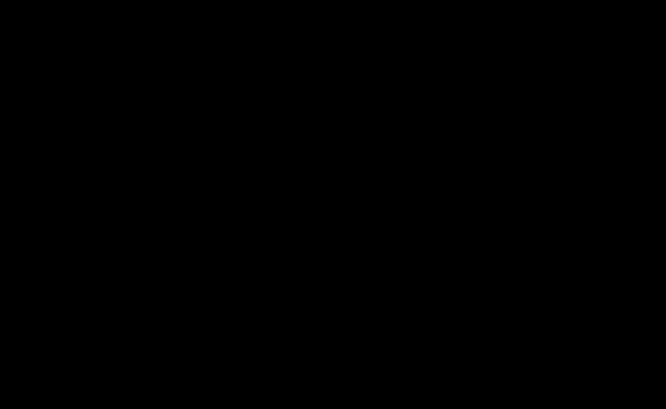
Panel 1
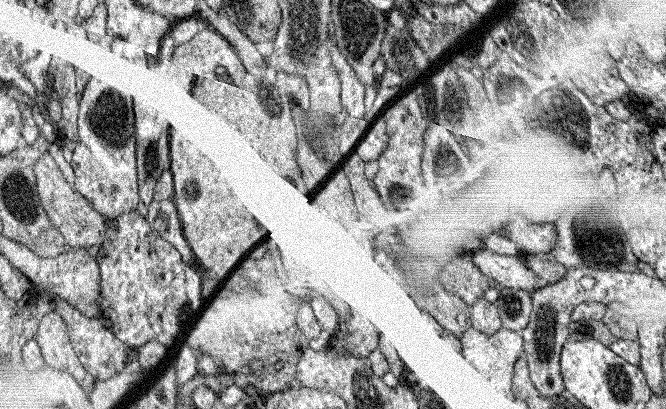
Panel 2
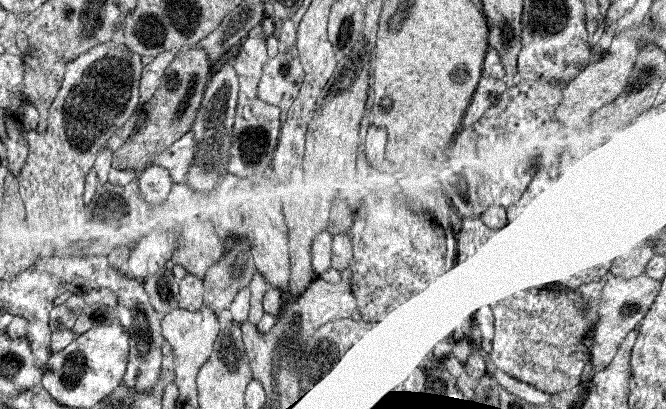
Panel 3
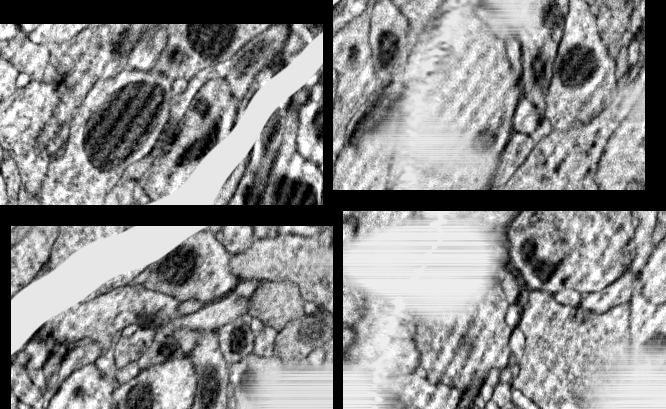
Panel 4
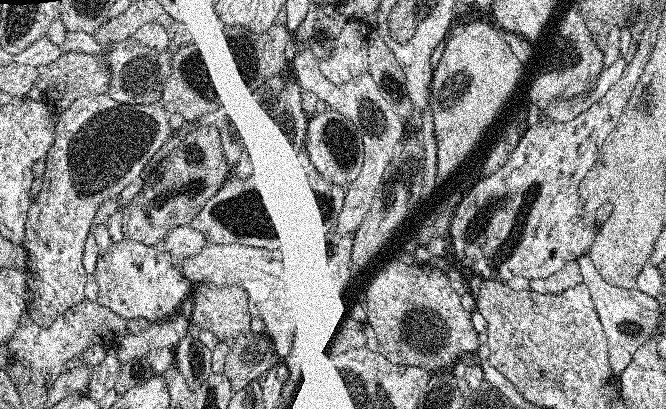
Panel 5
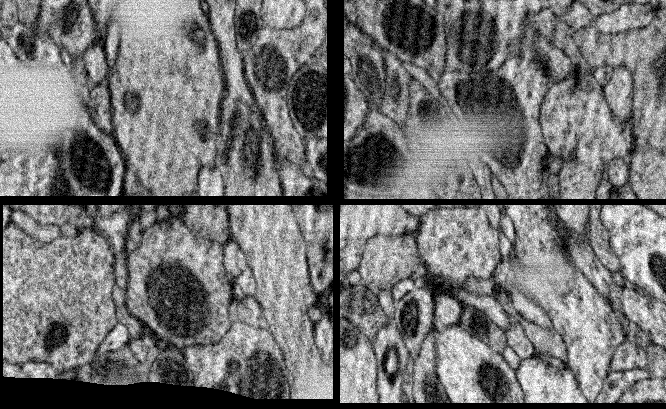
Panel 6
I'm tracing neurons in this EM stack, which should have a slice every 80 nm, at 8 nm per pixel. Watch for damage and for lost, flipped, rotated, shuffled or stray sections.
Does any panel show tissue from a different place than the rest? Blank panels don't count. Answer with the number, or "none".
none

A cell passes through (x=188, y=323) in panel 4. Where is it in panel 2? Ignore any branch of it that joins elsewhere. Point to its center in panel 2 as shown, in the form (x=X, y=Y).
(x=510, y=272)

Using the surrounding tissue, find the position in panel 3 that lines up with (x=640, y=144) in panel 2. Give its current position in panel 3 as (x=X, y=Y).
(x=20, y=154)

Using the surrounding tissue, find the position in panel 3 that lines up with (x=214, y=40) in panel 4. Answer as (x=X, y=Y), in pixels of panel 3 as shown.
(x=190, y=17)

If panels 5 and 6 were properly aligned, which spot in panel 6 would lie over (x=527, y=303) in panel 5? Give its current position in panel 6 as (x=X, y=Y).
(x=66, y=256)

